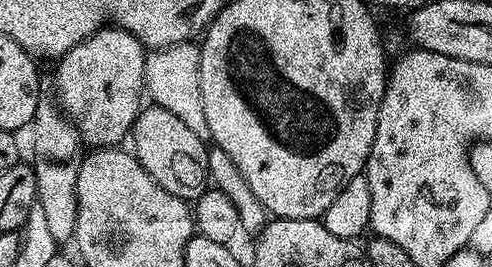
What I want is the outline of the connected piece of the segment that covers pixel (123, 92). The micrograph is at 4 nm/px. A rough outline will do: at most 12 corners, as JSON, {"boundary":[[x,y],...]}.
{"boundary":[[107,24],[62,55],[58,94],[90,148],[144,106],[140,40]]}

